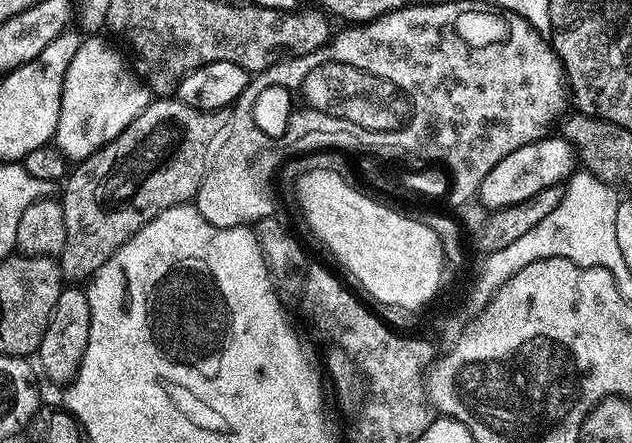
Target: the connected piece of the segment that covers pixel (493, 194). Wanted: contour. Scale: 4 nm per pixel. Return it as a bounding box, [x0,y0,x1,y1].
[478,139,578,212]

